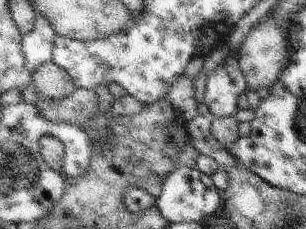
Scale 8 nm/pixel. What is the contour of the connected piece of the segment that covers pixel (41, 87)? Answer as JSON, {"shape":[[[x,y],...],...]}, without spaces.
{"shape":[[[54,62],[40,66],[32,75],[33,85],[41,98],[64,99],[76,90],[73,81],[66,71],[59,68]]]}

